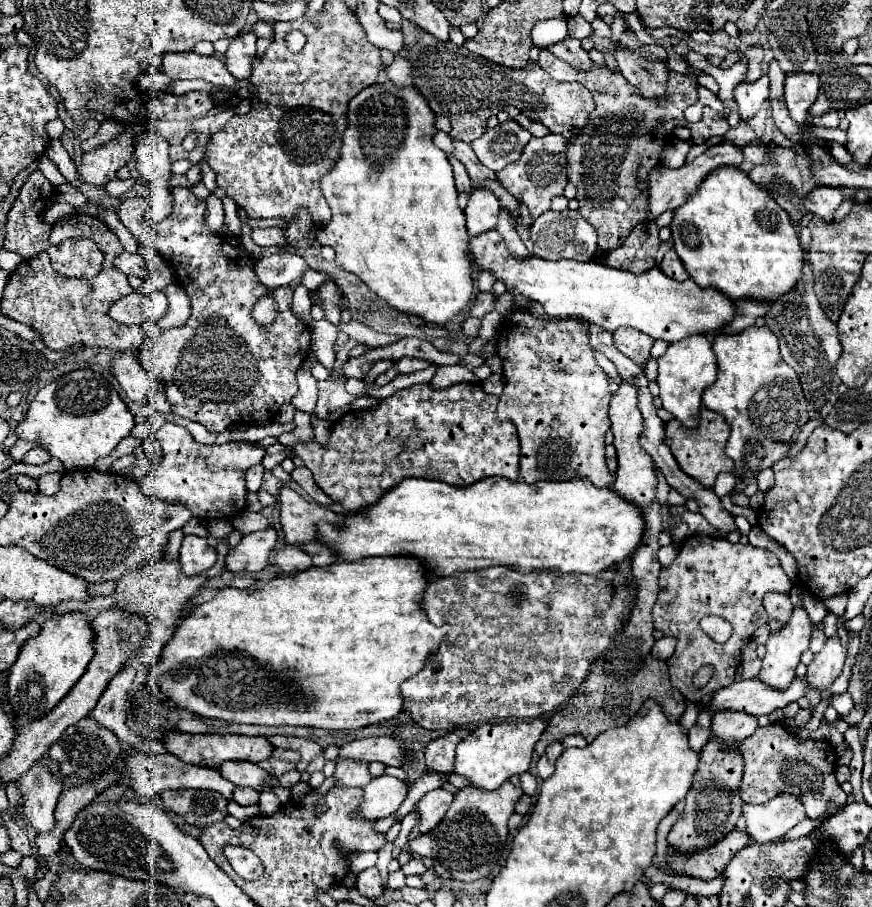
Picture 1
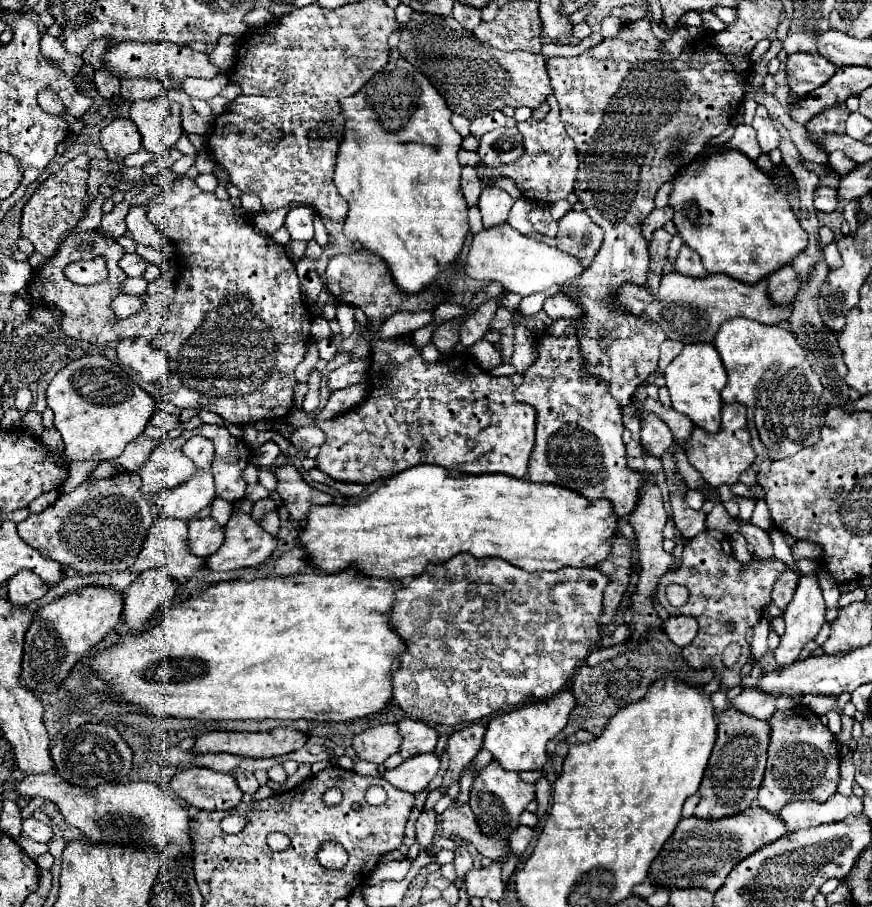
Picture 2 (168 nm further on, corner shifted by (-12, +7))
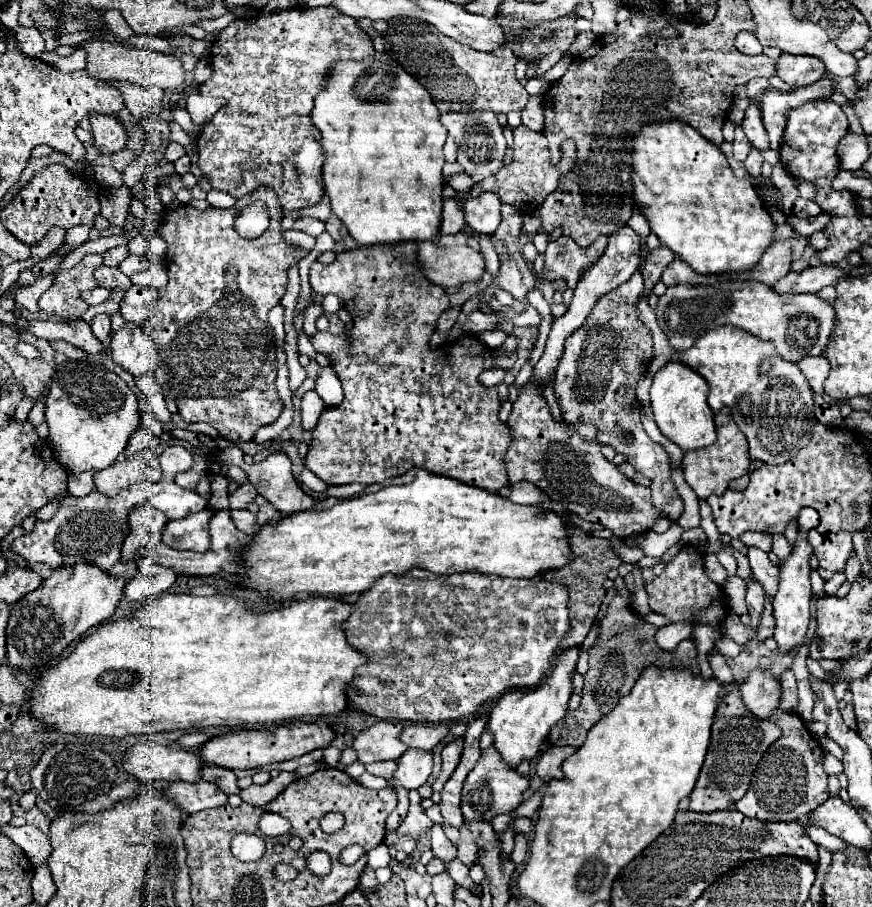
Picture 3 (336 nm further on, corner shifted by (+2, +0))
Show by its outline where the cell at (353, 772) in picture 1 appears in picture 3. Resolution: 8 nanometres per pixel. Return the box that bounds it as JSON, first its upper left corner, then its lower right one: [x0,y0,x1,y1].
[352,722,408,764]

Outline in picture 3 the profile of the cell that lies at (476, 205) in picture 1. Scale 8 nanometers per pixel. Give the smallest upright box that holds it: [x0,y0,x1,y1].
[464,192,500,234]

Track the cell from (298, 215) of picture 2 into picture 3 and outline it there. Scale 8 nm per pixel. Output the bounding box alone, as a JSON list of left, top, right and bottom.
[292,216,324,236]

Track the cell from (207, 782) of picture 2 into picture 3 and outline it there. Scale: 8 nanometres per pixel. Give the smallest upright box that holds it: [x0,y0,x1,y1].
[164,780,228,814]

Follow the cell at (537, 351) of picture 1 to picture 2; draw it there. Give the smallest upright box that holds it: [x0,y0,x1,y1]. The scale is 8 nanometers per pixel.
[514,337,640,517]

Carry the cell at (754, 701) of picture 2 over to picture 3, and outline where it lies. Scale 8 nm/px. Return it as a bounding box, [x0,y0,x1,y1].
[740,670,780,718]

